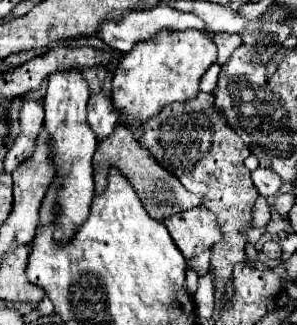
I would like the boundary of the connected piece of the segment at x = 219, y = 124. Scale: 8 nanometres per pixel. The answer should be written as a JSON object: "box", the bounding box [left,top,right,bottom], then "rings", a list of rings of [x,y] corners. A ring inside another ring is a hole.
{"box":[141,91,259,285],"rings":[[[199,91],[193,99],[183,101],[183,103],[171,103],[167,107],[161,109],[159,115],[151,117],[149,121],[145,121],[141,125],[141,145],[147,147],[153,157],[157,157],[157,161],[169,171],[173,173],[187,191],[191,193],[199,193],[203,195],[203,207],[207,207],[209,211],[213,211],[219,219],[219,225],[223,229],[223,237],[225,241],[217,241],[213,245],[213,255],[211,255],[211,269],[215,273],[215,285],[217,283],[227,283],[233,267],[237,263],[245,263],[245,239],[241,237],[241,229],[251,225],[251,209],[255,205],[255,199],[259,197],[255,185],[251,183],[249,177],[249,169],[243,165],[245,157],[251,153],[249,147],[243,143],[243,139],[239,135],[235,135],[235,131],[227,125],[227,121],[223,119],[223,115],[219,113],[219,109],[215,107],[215,99],[211,93],[203,93]]]}

